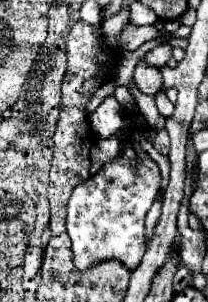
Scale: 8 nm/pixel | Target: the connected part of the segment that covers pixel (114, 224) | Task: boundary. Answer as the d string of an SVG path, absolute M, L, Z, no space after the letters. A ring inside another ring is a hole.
M125 109L125 125L121 127L121 151L119 155L105 163L103 169L93 175L91 179L83 181L81 185L77 185L77 189L73 189L69 203L67 203L67 229L69 229L69 237L71 237L71 251L73 251L73 263L79 271L85 271L101 261L111 261L117 259L121 265L125 265L127 269L137 269L137 265L141 263L141 257L145 253L145 243L143 243L143 231L145 231L145 215L151 209L157 193L159 193L159 181L161 181L161 173L157 163L141 149L139 139L141 135L145 135L147 123L143 119L143 115L139 113L139 109Z

